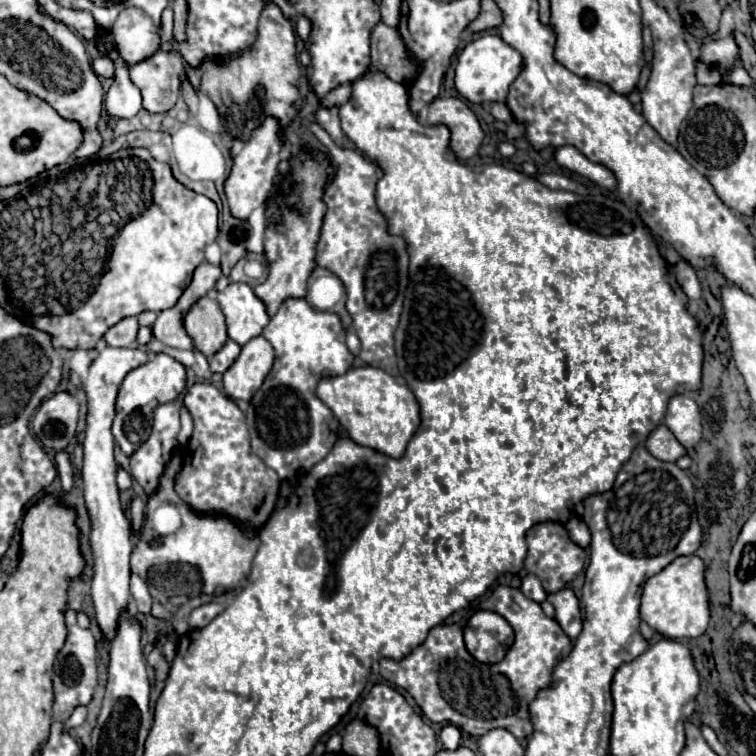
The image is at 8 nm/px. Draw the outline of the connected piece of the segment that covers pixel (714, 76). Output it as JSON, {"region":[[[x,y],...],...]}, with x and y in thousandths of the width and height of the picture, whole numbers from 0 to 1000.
{"region":[[[921,85],[921,101],[923,101],[923,111],[931,114],[950,114],[955,108],[955,98],[947,90],[937,90],[931,85]]]}

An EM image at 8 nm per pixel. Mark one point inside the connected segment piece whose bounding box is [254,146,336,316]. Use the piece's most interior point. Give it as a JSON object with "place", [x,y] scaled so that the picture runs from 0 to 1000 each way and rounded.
{"place":[388,290]}

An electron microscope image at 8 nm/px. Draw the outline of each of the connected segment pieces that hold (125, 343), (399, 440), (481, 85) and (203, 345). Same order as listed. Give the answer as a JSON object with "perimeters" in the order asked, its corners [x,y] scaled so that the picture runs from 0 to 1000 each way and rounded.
{"perimeters":[[[[172,418],[172,421],[159,423],[153,431],[148,431],[138,442],[138,450],[146,458],[169,460],[169,458],[177,458],[180,455],[180,444],[183,444],[183,423],[177,418]]],[[[463,487],[458,495],[426,500],[418,511],[418,524],[442,545],[450,563],[471,587],[489,590],[519,606],[534,601],[540,582],[556,561],[553,532],[542,513],[526,508],[503,487]]],[[[640,45],[622,56],[606,74],[603,87],[603,119],[622,135],[669,135],[675,111],[693,90],[693,79],[685,66],[672,61],[659,45]]],[[[275,392],[265,394],[251,407],[251,413],[243,421],[243,431],[246,431],[246,439],[257,450],[257,458],[270,471],[286,468],[296,458],[296,452],[302,450],[294,410],[291,410],[288,399]]]]}

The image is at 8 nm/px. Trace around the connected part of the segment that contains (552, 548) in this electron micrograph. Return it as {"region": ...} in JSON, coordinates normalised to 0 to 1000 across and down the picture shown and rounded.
{"region":[[[720,690],[720,693],[709,693],[698,704],[698,735],[693,741],[693,751],[696,751],[696,757],[714,765],[717,778],[725,786],[733,786],[733,783],[743,780],[746,775],[751,775],[765,759],[772,757],[772,749],[775,749],[775,730],[754,714],[754,709],[743,693]]]}

